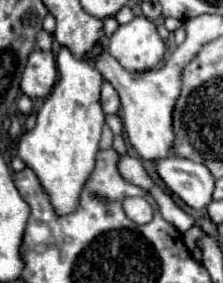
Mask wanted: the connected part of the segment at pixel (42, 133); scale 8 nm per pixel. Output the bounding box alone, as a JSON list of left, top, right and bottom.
[17,40,107,214]

